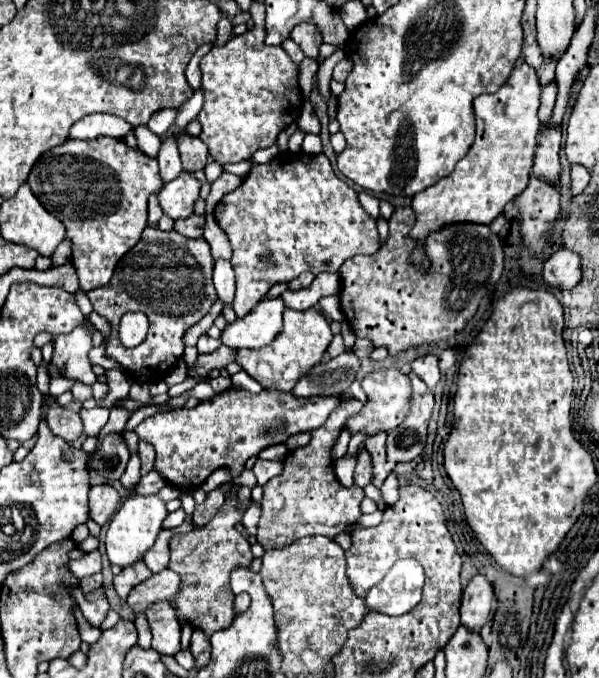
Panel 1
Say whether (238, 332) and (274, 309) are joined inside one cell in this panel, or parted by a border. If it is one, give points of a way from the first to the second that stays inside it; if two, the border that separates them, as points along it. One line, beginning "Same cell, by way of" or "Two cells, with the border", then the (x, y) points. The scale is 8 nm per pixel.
Same cell, by way of (262, 313)

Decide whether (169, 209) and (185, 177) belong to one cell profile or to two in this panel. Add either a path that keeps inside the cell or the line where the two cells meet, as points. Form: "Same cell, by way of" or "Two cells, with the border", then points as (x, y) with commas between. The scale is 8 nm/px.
Same cell, by way of (189, 185)

